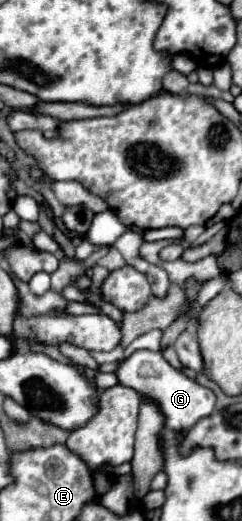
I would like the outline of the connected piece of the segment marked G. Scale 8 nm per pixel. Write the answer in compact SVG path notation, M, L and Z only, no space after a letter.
M135 351L131 357L119 363L117 371L117 383L123 387L135 389L143 399L155 403L165 419L163 427L169 431L185 431L191 429L199 419L209 417L215 409L215 395L211 389L201 387L175 367L171 367L161 351Z

